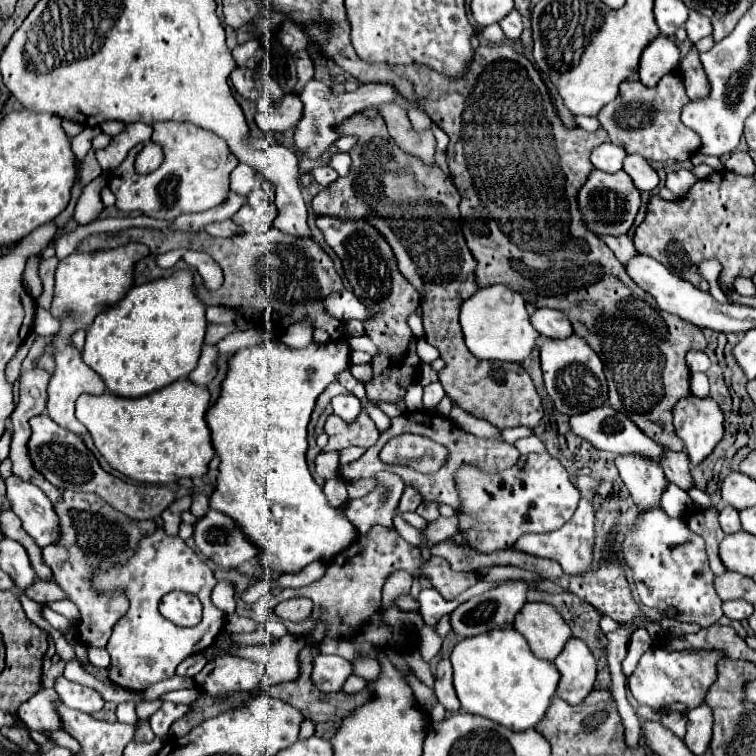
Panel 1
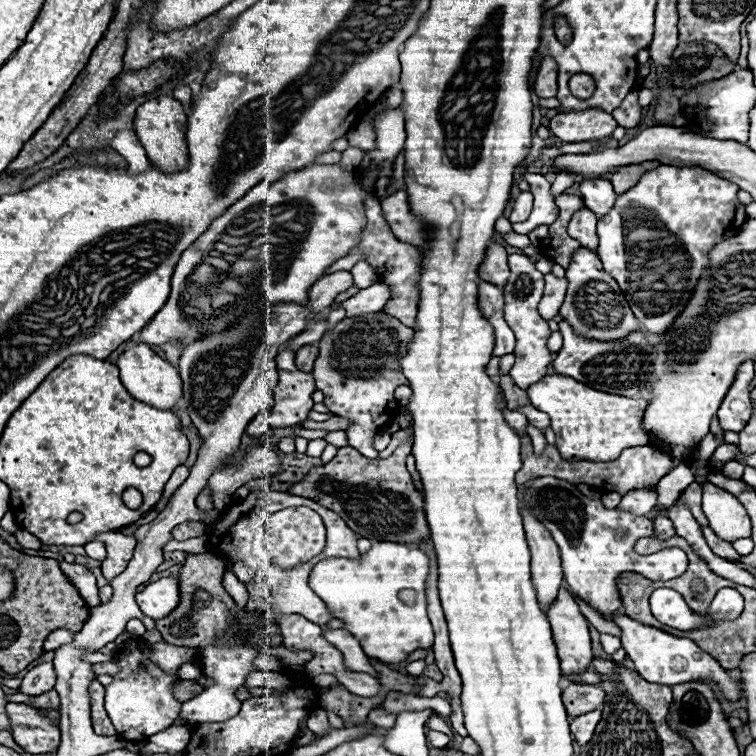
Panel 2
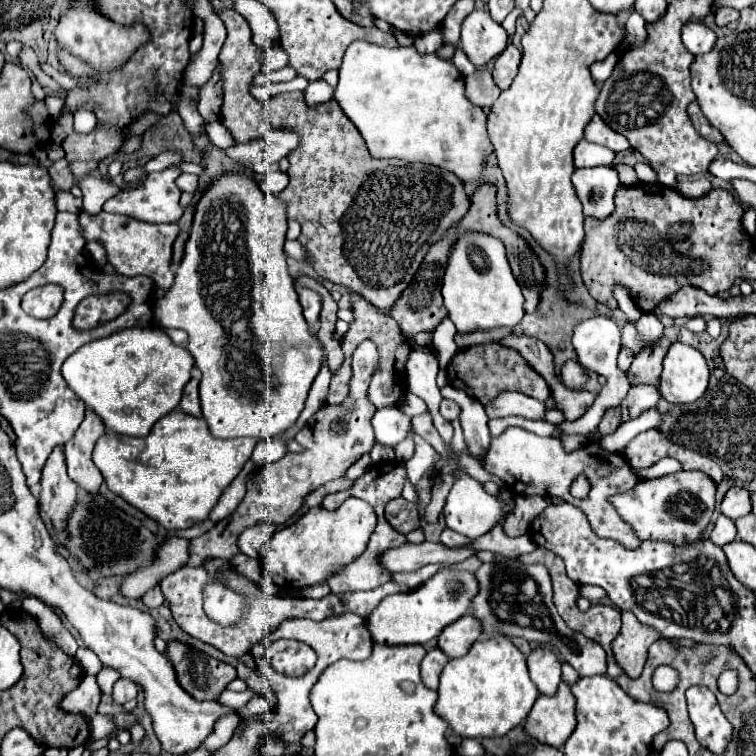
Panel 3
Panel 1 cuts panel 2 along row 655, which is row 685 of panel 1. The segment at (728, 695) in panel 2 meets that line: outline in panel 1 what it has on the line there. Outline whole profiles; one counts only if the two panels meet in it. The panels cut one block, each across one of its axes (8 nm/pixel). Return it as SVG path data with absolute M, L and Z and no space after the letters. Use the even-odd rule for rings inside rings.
M652 646L644 652L638 662L638 668L628 678L628 688L632 696L654 710L678 710L688 712L702 704L710 682L716 678L716 662L722 658L720 652L704 652L704 650L682 650L682 652L668 652L662 648Z

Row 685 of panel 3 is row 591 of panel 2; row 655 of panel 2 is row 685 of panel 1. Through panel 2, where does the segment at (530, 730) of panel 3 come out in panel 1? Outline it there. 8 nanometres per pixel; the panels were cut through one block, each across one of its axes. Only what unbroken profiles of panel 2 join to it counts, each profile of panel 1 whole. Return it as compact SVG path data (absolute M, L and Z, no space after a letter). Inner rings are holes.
M570 638L554 660L554 666L560 672L556 694L570 706L582 704L584 698L592 692L596 678L596 662L588 646L578 638Z

